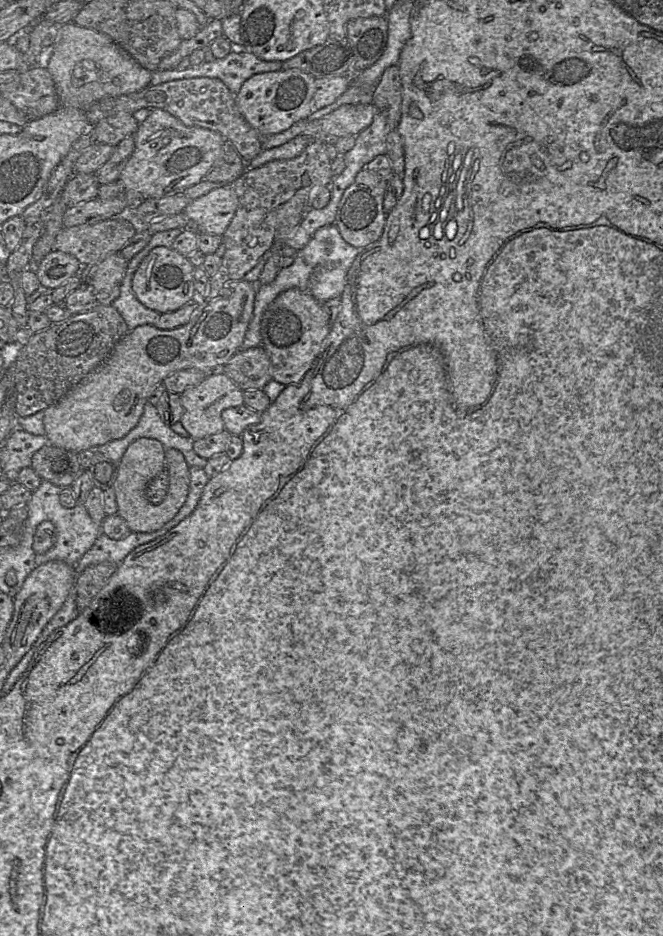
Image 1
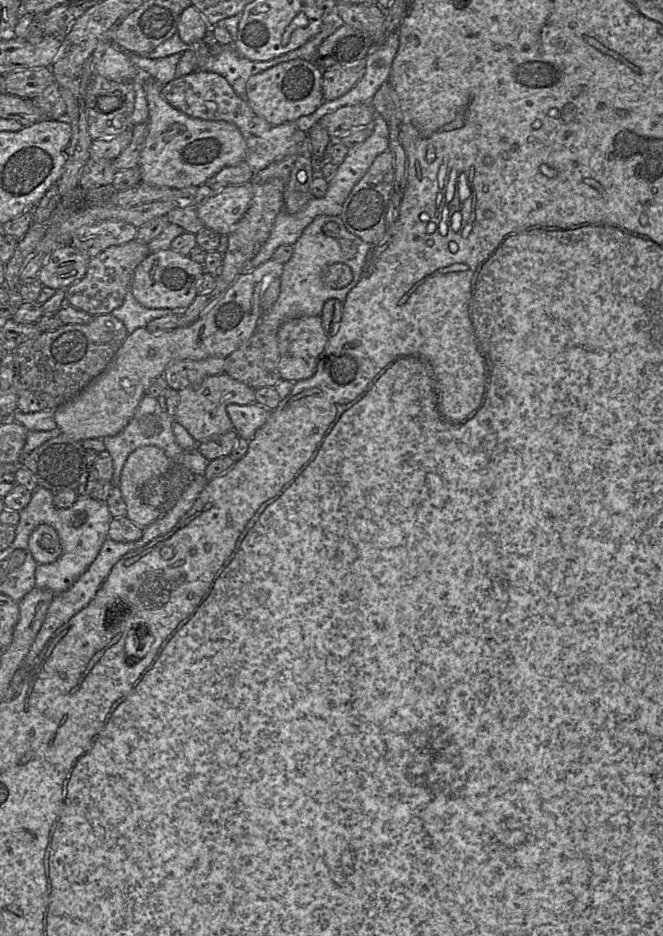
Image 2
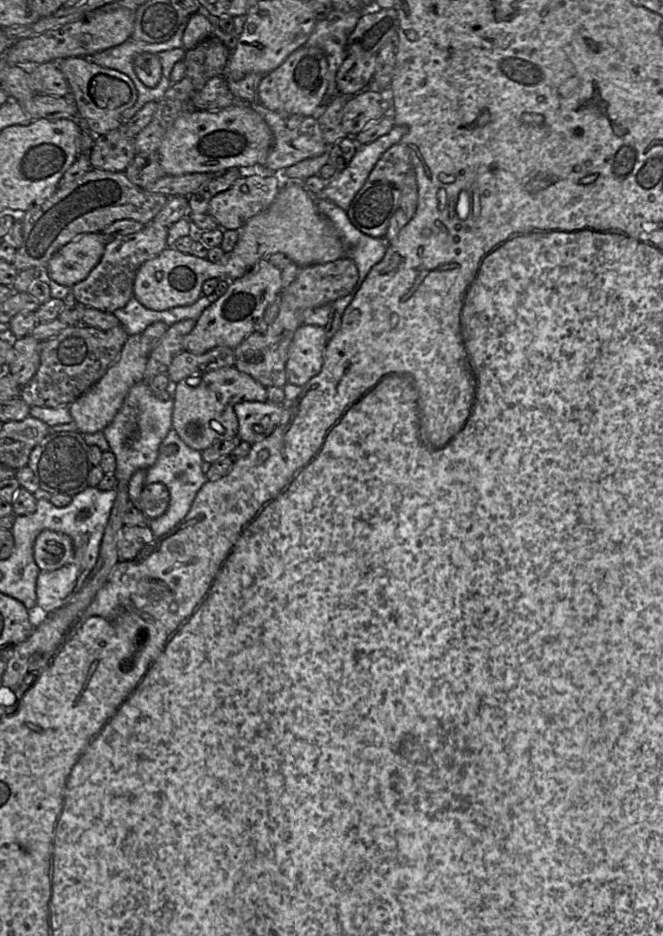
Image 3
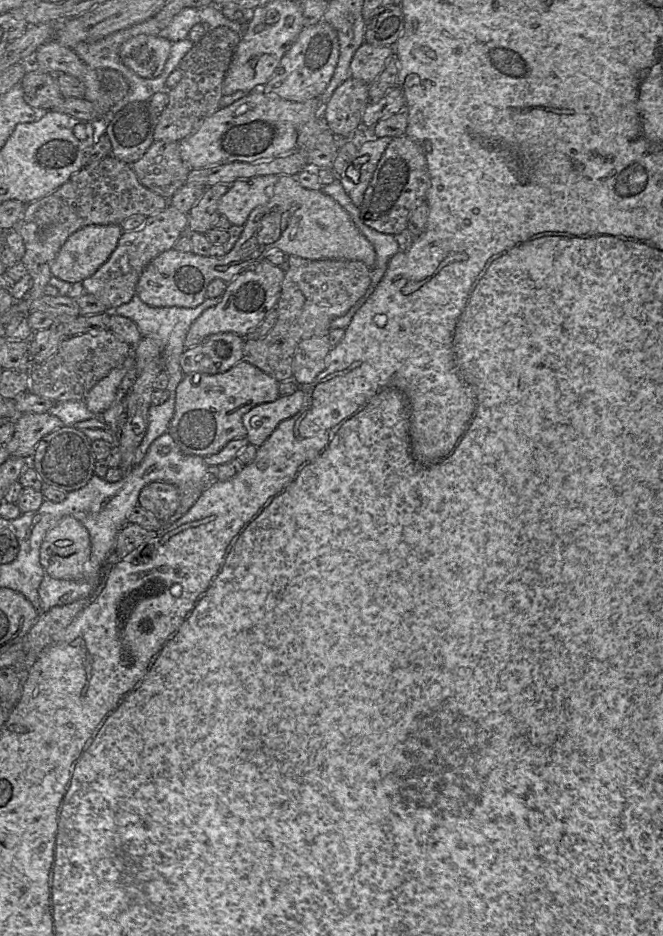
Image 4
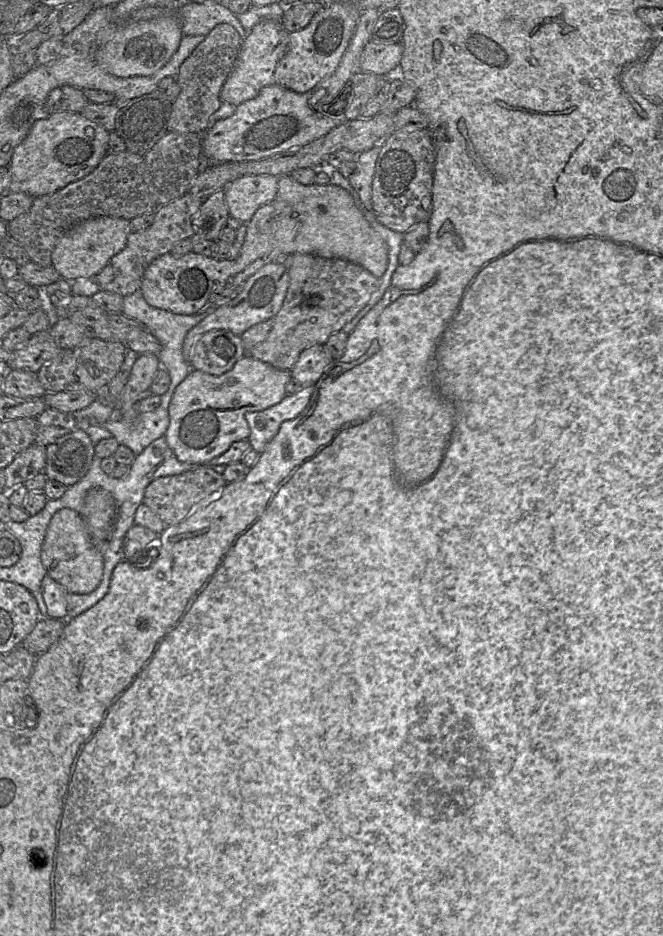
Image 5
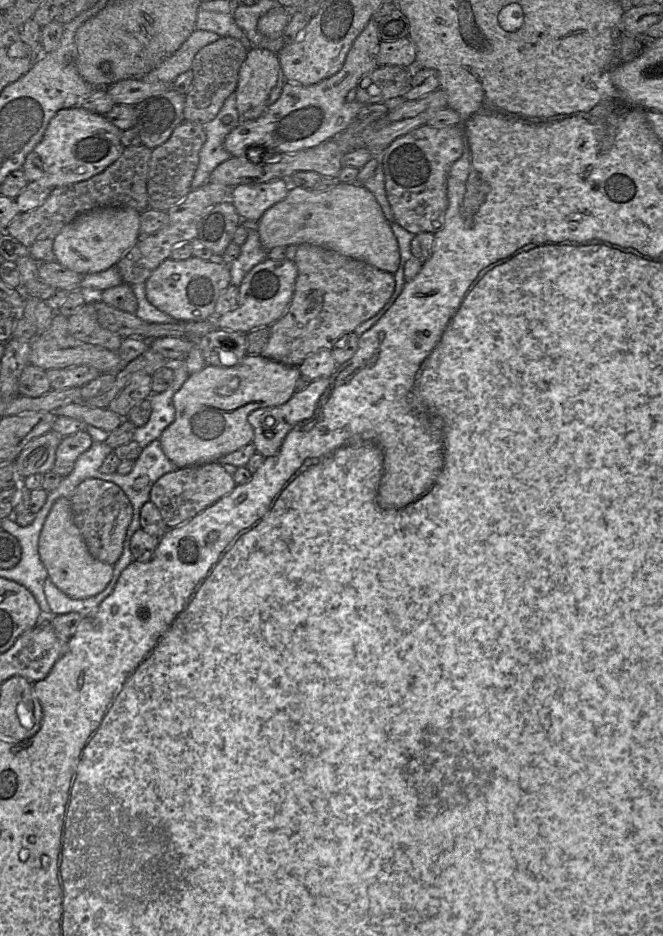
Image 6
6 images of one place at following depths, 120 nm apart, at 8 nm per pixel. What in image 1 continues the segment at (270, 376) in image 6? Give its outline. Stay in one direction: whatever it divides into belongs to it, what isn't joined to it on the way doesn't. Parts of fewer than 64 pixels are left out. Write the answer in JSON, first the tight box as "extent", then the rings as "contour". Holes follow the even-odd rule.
{"extent":[179,370,244,440],"contour":[[[222,370],[210,372],[201,383],[184,390],[180,397],[183,413],[179,421],[194,440],[222,432],[225,429],[222,412],[244,405],[243,391]]]}

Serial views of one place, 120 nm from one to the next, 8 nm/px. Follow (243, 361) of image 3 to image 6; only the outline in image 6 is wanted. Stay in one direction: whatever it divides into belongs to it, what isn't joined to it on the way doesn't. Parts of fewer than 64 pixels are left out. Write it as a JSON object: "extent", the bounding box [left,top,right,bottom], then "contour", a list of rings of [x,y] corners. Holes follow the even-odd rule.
{"extent":[260,244,395,367],"contour":[[[312,244],[299,245],[294,262],[298,274],[292,300],[283,316],[269,326],[270,335],[260,355],[288,366],[298,367],[309,355],[320,350],[331,350],[342,335],[353,332],[358,325],[376,315],[393,294],[395,279],[394,274],[364,261]]]}

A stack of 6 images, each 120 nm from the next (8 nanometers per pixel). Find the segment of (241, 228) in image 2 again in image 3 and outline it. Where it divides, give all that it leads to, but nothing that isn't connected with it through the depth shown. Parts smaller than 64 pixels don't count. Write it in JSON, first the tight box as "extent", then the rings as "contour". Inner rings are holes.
{"extent":[144,319,196,382],"contour":[[[185,319],[174,323],[152,349],[148,356],[144,380],[149,382],[158,374],[166,373],[173,358],[183,351],[183,342],[196,324],[194,319]]]}

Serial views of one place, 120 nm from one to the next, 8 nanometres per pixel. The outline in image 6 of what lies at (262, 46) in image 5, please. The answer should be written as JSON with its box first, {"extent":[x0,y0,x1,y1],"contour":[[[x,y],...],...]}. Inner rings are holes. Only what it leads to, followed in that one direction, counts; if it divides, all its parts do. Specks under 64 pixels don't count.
{"extent":[234,47,285,122],"contour":[[[258,47],[250,48],[239,69],[237,86],[234,91],[239,122],[260,117],[280,97],[285,81],[276,53]]]}

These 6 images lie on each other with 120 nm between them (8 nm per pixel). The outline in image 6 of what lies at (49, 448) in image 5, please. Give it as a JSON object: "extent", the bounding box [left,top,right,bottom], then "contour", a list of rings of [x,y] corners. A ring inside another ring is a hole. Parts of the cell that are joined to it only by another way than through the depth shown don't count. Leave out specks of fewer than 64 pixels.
{"extent":[51,429,92,477],"contour":[[[86,429],[63,437],[56,449],[55,463],[51,470],[62,477],[68,476],[72,472],[77,458],[87,451],[92,444],[92,437]]]}

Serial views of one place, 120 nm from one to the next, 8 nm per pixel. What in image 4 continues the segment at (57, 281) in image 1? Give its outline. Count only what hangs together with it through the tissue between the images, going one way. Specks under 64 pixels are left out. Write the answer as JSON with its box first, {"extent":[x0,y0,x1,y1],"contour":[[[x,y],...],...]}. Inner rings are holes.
{"extent":[51,225,123,284],"contour":[[[87,225],[71,234],[51,264],[51,275],[71,284],[93,275],[115,250],[123,230],[120,225]]]}

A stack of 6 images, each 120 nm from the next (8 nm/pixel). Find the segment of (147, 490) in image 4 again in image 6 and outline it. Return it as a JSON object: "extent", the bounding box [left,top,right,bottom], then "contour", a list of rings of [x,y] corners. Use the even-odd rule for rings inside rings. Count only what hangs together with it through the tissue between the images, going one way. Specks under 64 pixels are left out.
{"extent":[150,462,236,528],"contour":[[[220,462],[198,464],[178,468],[160,477],[152,486],[150,501],[159,509],[166,526],[173,528],[191,520],[231,493],[236,485],[233,475]]]}

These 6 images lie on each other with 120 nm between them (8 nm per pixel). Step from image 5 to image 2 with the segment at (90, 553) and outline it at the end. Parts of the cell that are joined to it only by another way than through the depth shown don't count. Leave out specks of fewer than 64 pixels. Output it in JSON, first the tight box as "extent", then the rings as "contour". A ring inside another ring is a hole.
{"extent":[29,524,62,564],"contour":[[[47,524],[36,527],[29,537],[29,549],[38,564],[56,561],[62,553],[62,545],[56,530]]]}

